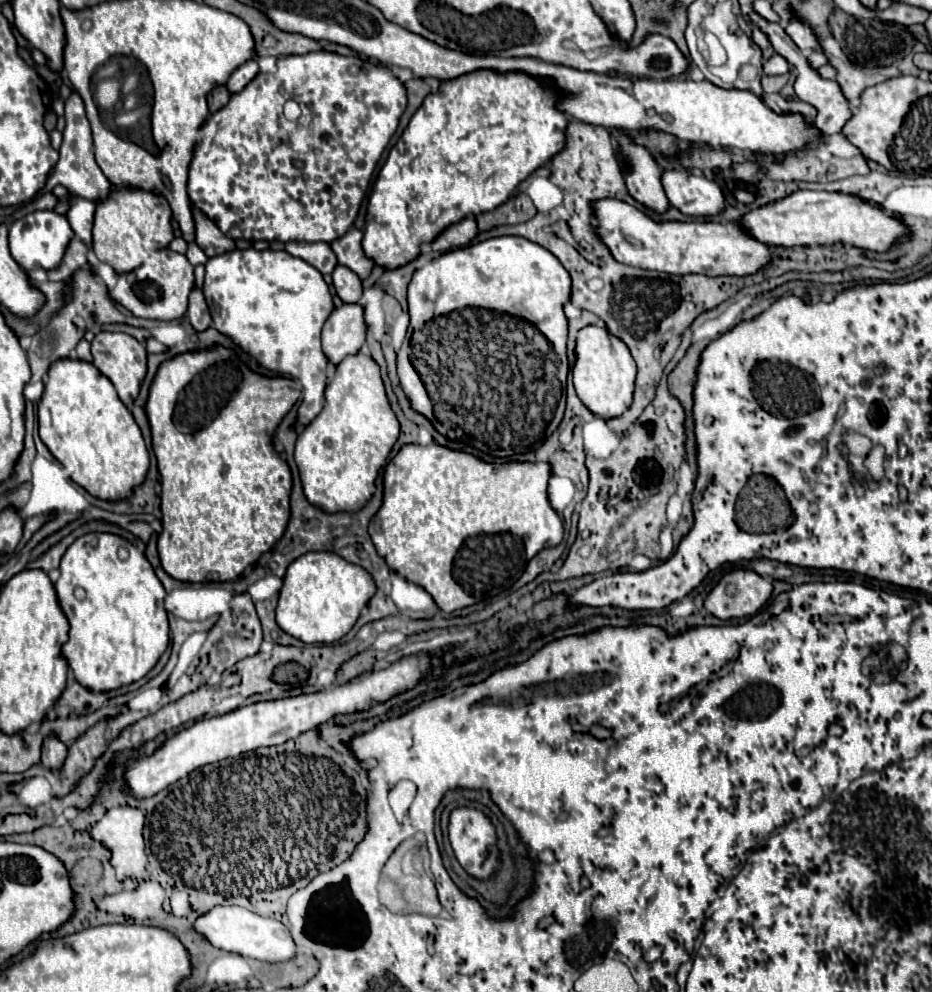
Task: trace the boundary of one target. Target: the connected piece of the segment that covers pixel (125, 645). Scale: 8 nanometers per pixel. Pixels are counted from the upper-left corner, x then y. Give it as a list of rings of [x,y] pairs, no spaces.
[[[86,533],[78,537],[60,561],[56,595],[70,621],[70,639],[62,653],[72,667],[76,681],[92,691],[110,691],[142,679],[168,647],[168,615],[164,609],[164,587],[150,561],[130,541],[114,533]]]

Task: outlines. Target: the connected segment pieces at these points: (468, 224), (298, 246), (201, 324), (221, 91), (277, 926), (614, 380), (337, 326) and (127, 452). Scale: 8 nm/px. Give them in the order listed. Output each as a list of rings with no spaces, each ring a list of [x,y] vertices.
[[[466,217],[450,227],[446,227],[430,245],[434,251],[450,251],[450,249],[458,249],[470,243],[470,239],[474,239],[476,235],[476,221],[474,217]]]
[[[290,241],[286,243],[286,251],[294,257],[300,257],[304,261],[308,261],[310,265],[314,265],[320,273],[332,273],[332,269],[336,267],[336,255],[330,249],[328,243],[298,243],[298,241]]]
[[[194,287],[190,291],[190,301],[188,301],[188,319],[192,323],[192,327],[196,331],[202,331],[206,327],[212,325],[212,319],[210,319],[210,311],[208,311],[208,305],[204,301],[204,295],[198,287]]]
[[[218,85],[210,95],[208,95],[208,109],[214,113],[218,109],[222,109],[222,105],[226,105],[226,101],[230,99],[230,91],[226,85]]]
[[[238,905],[212,907],[208,913],[196,917],[192,929],[196,933],[200,933],[208,943],[212,943],[214,947],[218,947],[222,951],[238,953],[242,957],[250,957],[250,959],[258,959],[258,961],[270,961],[270,963],[288,961],[296,953],[296,945],[288,933],[288,929],[280,921],[260,917]]]
[[[586,325],[576,335],[576,363],[572,367],[572,381],[580,401],[596,415],[610,419],[622,415],[632,403],[636,363],[626,349],[626,343],[618,341],[608,327]]]
[[[358,303],[336,307],[322,327],[322,347],[332,363],[340,363],[346,355],[358,353],[366,341],[364,309]]]
[[[66,357],[50,365],[48,379],[44,383],[44,393],[38,401],[38,431],[42,443],[64,465],[68,477],[94,497],[106,501],[118,501],[128,497],[132,489],[144,481],[144,475],[150,465],[150,457],[142,433],[132,413],[120,401],[110,379],[98,373],[98,369],[88,361]]]

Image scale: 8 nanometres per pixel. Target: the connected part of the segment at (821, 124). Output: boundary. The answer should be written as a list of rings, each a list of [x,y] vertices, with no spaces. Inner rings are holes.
[[[798,72],[794,91],[804,103],[817,109],[814,124],[823,135],[841,133],[852,117],[849,103],[834,79],[823,79],[818,72]]]

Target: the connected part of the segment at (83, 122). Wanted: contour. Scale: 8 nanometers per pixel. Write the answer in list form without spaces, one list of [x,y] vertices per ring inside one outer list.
[[[72,91],[72,95],[64,101],[64,107],[66,107],[66,129],[64,129],[64,141],[62,141],[62,147],[60,147],[60,161],[56,163],[54,175],[47,180],[36,199],[52,192],[56,185],[64,185],[74,195],[96,203],[110,193],[110,181],[104,177],[102,169],[98,167],[96,159],[94,159],[92,133],[90,133],[90,125],[88,125],[88,119],[86,119],[86,111],[84,111],[84,101],[82,101],[82,97],[78,97],[76,91]]]

